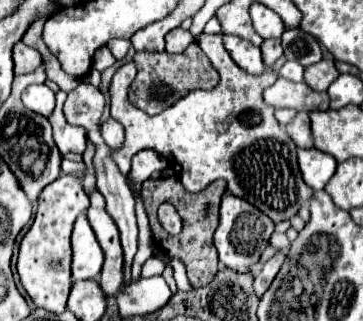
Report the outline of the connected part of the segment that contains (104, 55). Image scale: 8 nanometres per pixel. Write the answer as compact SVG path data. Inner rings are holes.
M101 47L95 52L95 59L93 59L93 69L103 71L107 67L111 67L117 59L111 55L111 51L107 47Z

